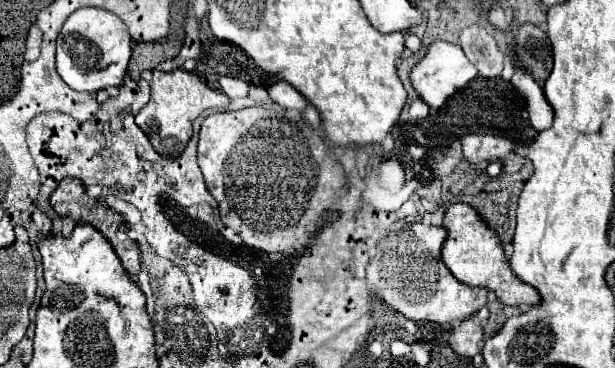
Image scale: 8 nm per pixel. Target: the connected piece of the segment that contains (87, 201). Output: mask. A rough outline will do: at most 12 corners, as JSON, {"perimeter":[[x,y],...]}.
{"perimeter":[[62,180],[50,204],[58,216],[92,224],[110,240],[130,276],[140,272],[138,244],[122,216]]}

